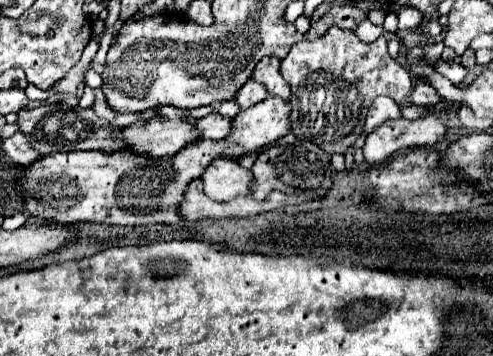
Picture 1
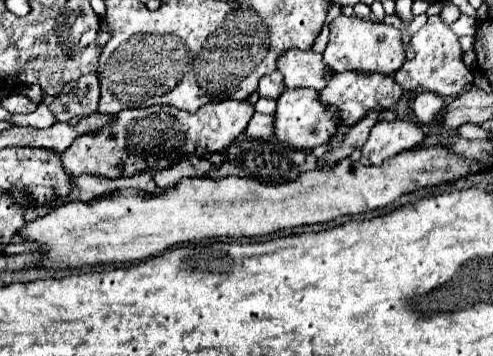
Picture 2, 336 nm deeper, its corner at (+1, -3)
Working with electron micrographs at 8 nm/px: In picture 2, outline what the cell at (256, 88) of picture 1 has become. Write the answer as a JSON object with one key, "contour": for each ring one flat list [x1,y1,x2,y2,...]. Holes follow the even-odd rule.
{"contour":[[279,70,263,76,261,84,257,88,257,92,265,98,277,98,277,96,281,96,283,90,285,90,285,84,283,84,283,76,281,76]]}

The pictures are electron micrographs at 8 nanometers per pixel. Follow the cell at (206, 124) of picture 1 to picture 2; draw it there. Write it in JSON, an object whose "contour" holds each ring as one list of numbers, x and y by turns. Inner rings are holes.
{"contour":[[255,112,249,126,247,126,247,130,245,130,245,134,251,136,251,138,269,138,269,136,273,136,273,128,275,128,273,120,275,118,269,116,269,114]]}

